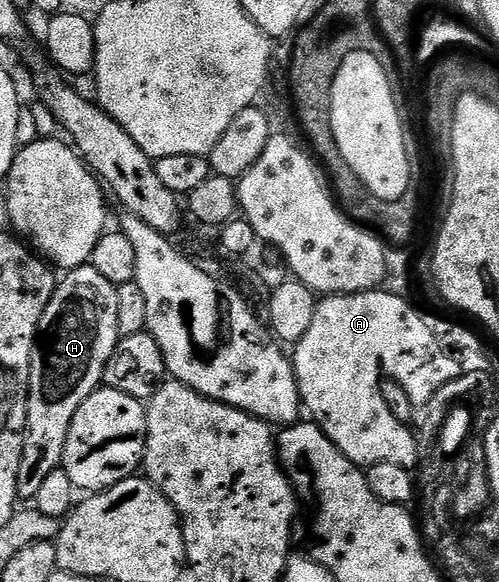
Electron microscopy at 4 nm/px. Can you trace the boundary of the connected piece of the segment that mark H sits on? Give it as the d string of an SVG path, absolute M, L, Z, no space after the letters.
M90 266L71 269L65 276L68 277L65 280L63 277L57 283L56 293L42 314L40 330L36 334L36 352L32 356L26 414L28 429L24 435L22 466L18 466L18 497L21 501L28 500L24 502L35 501L44 479L63 465L70 422L74 422L78 406L82 406L82 402L86 402L86 398L90 398L90 394L101 387L106 362L110 362L110 354L114 354L116 343L121 337L118 330L117 285L106 282L106 278L102 278L102 274Z

